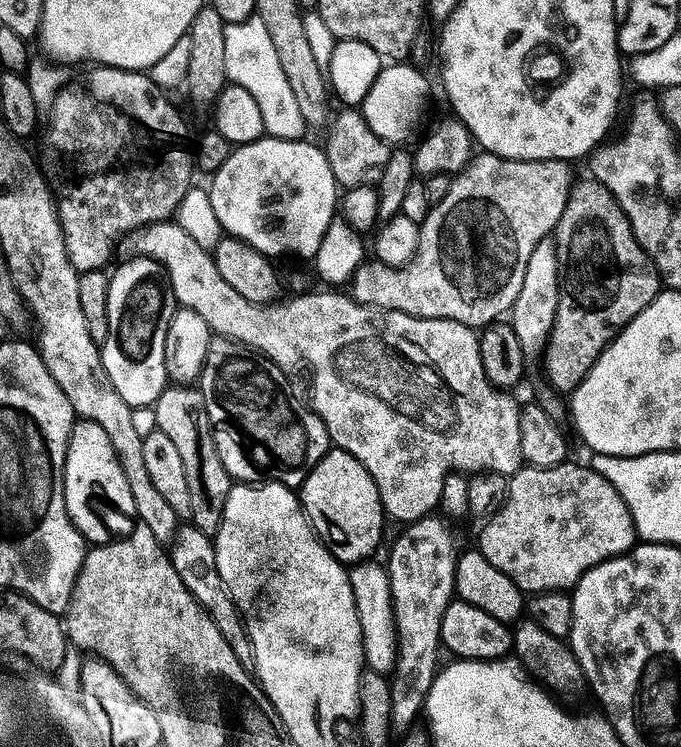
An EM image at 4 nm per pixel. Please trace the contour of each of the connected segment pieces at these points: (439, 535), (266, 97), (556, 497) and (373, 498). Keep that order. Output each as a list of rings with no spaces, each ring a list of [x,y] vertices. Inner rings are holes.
[[[429,514],[403,529],[392,553],[386,559],[390,590],[394,598],[396,632],[400,636],[400,661],[396,664],[392,685],[393,725],[411,729],[425,711],[428,695],[438,675],[442,618],[456,595],[456,536],[447,519]]]
[[[255,16],[244,23],[227,25],[226,38],[226,68],[229,81],[248,90],[257,100],[262,116],[298,116],[301,110],[297,98],[290,89],[286,74],[282,71],[278,50],[267,33],[266,24]]]
[[[575,462],[560,464],[557,468],[521,467],[520,471],[509,479],[508,497],[504,503],[504,509],[496,516],[491,517],[481,528],[484,529],[480,532],[478,550],[484,555],[486,562],[491,562],[494,566],[498,566],[498,570],[502,570],[502,574],[506,574],[511,578],[525,594],[535,594],[537,592],[571,593],[579,580],[582,579],[591,568],[594,566],[602,566],[602,562],[606,562],[607,560],[625,556],[628,552],[631,552],[638,543],[636,523],[624,499],[610,486],[610,482],[606,482],[606,478],[602,478],[597,472],[593,472],[591,467],[584,465],[583,468],[582,465],[575,464]]]
[[[329,450],[305,479],[298,495],[309,524],[339,564],[355,566],[375,557],[372,555],[384,540],[386,513],[370,470],[366,470],[358,458],[348,452]]]

